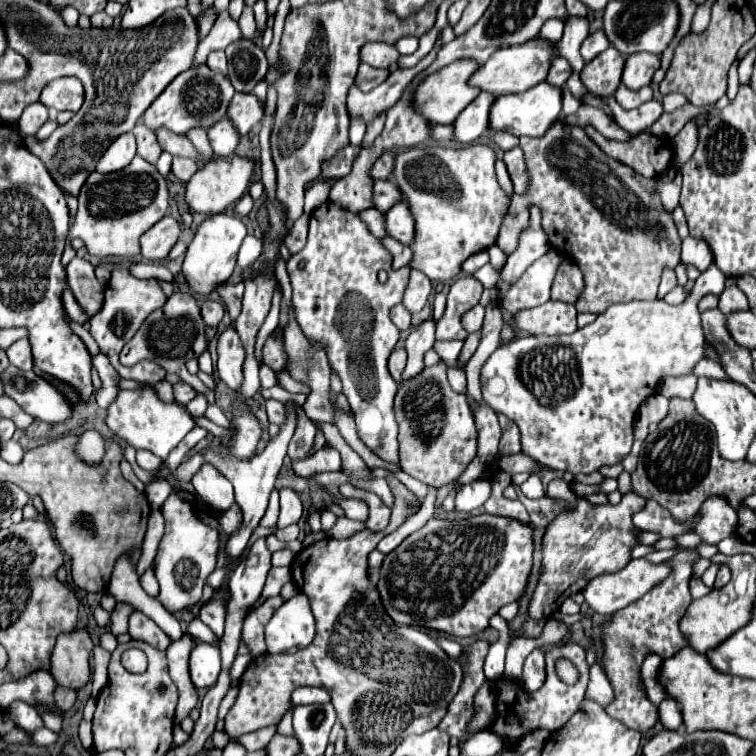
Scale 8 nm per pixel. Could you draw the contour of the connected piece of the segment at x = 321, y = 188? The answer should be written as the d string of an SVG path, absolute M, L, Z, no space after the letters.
M315 182L307 188L305 192L305 214L313 214L315 208L319 208L321 204L327 202L329 198L329 182Z

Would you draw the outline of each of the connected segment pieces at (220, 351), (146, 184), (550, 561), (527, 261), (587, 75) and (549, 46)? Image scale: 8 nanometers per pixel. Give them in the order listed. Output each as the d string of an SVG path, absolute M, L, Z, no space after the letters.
M229 324L225 330L219 332L217 338L217 374L219 378L231 388L237 390L241 384L241 366L245 360L243 344L235 332L235 328Z
M135 156L133 162L111 174L91 172L79 192L79 208L69 228L69 238L81 238L93 256L139 256L139 238L157 224L169 210L165 178L153 164Z
M553 480L547 488L547 496L565 500L569 508L565 508L565 512L549 522L543 536L541 574L527 610L531 618L551 616L561 608L561 600L583 590L591 578L607 572L617 572L627 566L627 562L631 560L629 552L635 546L635 526L631 524L631 514L639 512L645 504L641 496L629 492L617 506L607 504L603 508L587 508L585 500L575 496L565 480Z
M535 206L531 212L531 222L529 222L529 228L525 230L525 234L521 236L519 240L519 246L517 250L507 258L507 264L499 276L499 282L497 282L497 294L499 298L503 298L509 288L521 278L521 274L539 258L543 256L547 250L549 250L549 242L547 238L545 240L533 240L533 238L543 238L541 234L541 216L539 216L539 208Z
M611 46L585 64L581 72L581 82L593 96L613 96L617 86L621 84L623 66L625 56Z
M533 38L531 42L525 42L523 46L507 46L503 50L497 50L473 76L471 76L471 86L477 86L485 92L491 92L495 96L503 96L503 94L517 94L517 92L525 92L531 86L537 86L539 82L543 82L549 74L549 66L551 60L557 58L557 44L555 42L547 42L543 38Z

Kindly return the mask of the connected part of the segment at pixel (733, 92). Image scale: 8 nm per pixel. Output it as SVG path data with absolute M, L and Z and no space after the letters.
M736 59L728 72L728 86L726 95L728 96L730 102L732 102L737 95L740 87L740 81L738 77L738 66L740 61L741 60Z

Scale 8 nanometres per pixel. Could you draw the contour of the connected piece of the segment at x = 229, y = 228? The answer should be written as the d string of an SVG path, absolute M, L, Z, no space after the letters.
M217 214L201 222L183 262L183 276L195 294L207 298L217 290L219 284L225 284L229 280L229 276L235 270L237 252L245 236L247 236L245 224L233 214Z

